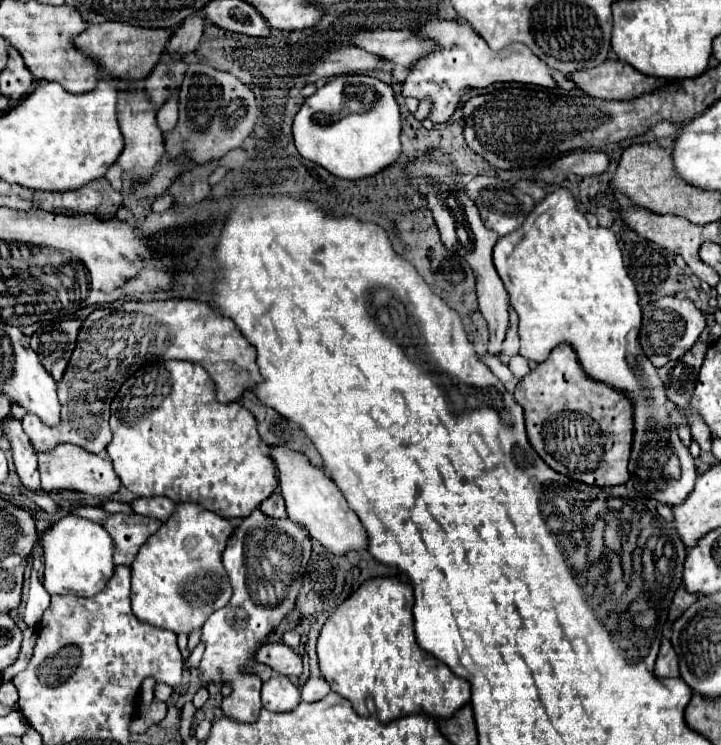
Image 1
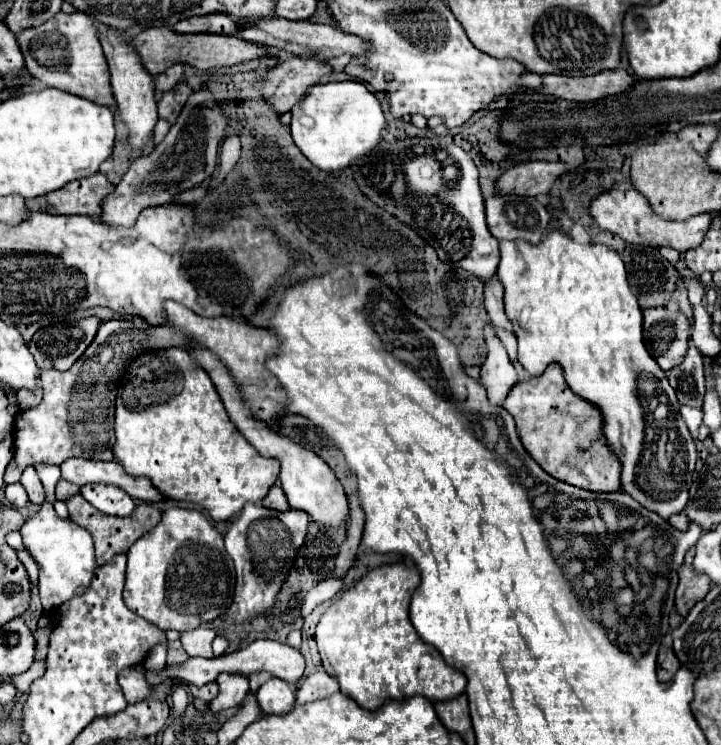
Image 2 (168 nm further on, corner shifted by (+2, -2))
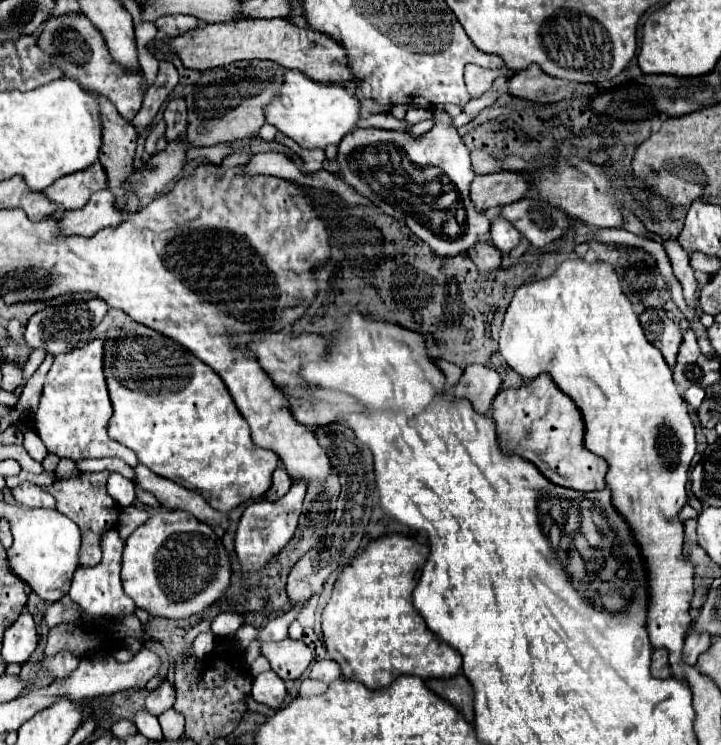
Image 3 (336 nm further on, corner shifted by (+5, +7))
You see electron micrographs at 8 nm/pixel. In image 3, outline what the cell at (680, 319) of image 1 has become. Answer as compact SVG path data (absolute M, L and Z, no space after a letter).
M648 308L640 316L640 324L648 342L652 342L664 356L668 366L676 364L678 346L682 342L682 332L678 324L674 324L662 308Z

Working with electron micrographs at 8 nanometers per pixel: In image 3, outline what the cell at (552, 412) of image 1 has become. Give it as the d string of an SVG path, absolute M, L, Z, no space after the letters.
M548 374L526 382L522 388L502 390L492 404L492 418L496 422L496 434L506 454L516 454L532 462L542 476L552 484L572 488L578 492L592 492L606 488L606 460L586 452L582 446L584 422L574 402L562 394Z

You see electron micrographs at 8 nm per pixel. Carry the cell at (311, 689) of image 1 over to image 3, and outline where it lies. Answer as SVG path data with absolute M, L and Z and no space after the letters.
M320 660L310 670L310 678L312 680L322 680L322 682L328 682L328 684L334 682L334 680L338 680L340 674L342 674L340 666L334 660Z

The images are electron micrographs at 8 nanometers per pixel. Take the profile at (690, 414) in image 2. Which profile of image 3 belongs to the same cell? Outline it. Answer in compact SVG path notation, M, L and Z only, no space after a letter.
M690 386L690 388L686 390L684 398L686 398L686 402L688 402L692 408L698 408L698 406L702 404L702 400L704 400L704 388L700 388L700 386Z

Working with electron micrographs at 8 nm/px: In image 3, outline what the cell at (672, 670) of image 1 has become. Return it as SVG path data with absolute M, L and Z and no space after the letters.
M656 648L652 652L652 664L650 664L650 674L654 678L670 678L670 664L668 664L668 652L664 648Z

